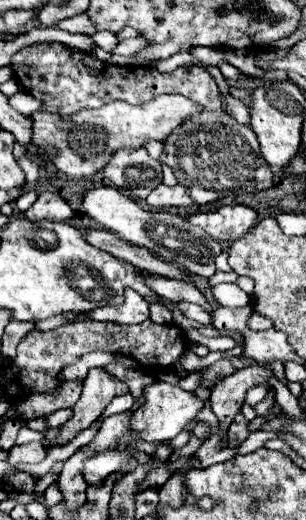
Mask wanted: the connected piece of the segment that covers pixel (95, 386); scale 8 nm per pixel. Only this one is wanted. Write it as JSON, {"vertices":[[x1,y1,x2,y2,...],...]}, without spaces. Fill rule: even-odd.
{"vertices":[[91,368,89,376,83,382,81,398,73,406,71,420,65,422,65,426,61,426,59,440,63,444,73,440,81,430,89,428,101,416,105,406,115,396,121,396,121,394,127,394,127,392,129,392,129,386,125,382,111,376,103,368]]}

